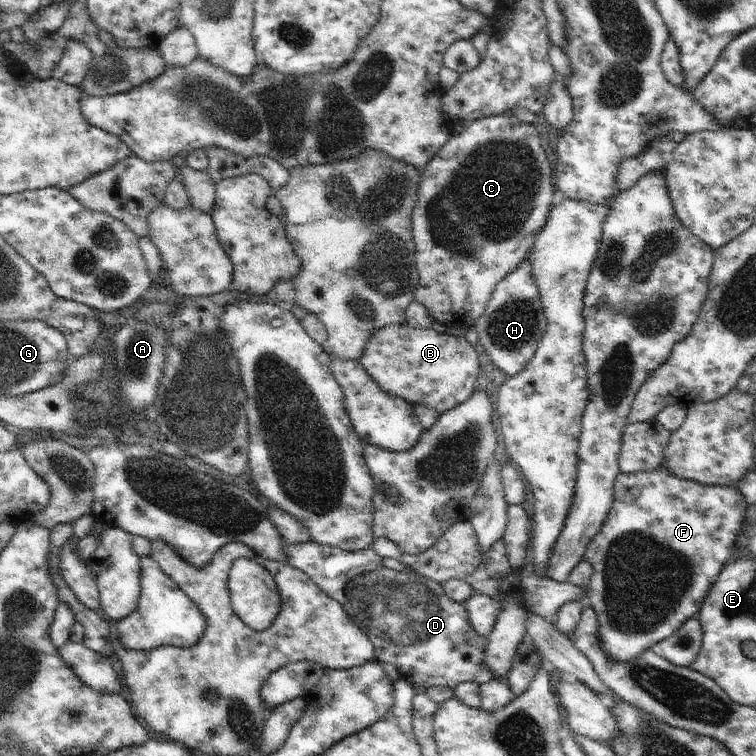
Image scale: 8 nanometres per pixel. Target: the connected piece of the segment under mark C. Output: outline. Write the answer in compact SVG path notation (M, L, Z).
M509 115L490 116L474 120L472 124L465 126L464 132L450 136L446 145L442 146L442 149L426 164L424 172L422 172L418 192L416 192L416 206L414 206L411 219L414 234L413 242L416 248L415 262L419 274L418 286L414 290L413 300L420 302L428 310L432 319L444 324L447 328L475 327L475 323L486 309L498 282L501 282L502 278L513 272L523 262L526 252L530 250L530 246L536 240L535 236L538 236L546 225L546 218L548 218L548 212L553 206L552 199L556 189L552 185L552 166L541 145L539 127L532 123L521 122L518 118Z

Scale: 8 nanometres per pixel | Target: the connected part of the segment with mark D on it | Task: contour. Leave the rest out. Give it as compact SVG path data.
M312 541L304 542L304 544L296 544L296 546L286 545L286 554L288 554L289 566L302 570L302 573L305 573L325 594L328 594L330 598L342 604L343 610L348 614L352 623L358 626L358 629L373 643L377 661L390 663L398 667L401 676L405 680L408 680L414 688L430 689L440 686L456 689L456 686L463 681L473 681L478 685L482 685L494 679L494 674L490 674L490 670L486 670L486 662L484 662L484 656L482 656L482 654L484 654L484 648L486 648L487 638L482 638L482 636L478 636L478 634L474 632L474 628L470 626L466 608L464 608L463 604L450 600L448 594L444 591L443 584L438 584L438 582L430 578L420 576L418 572L415 572L410 566L406 566L406 564L403 564L399 560L378 556L372 548L352 552L344 551L342 548L333 545L320 545Z

